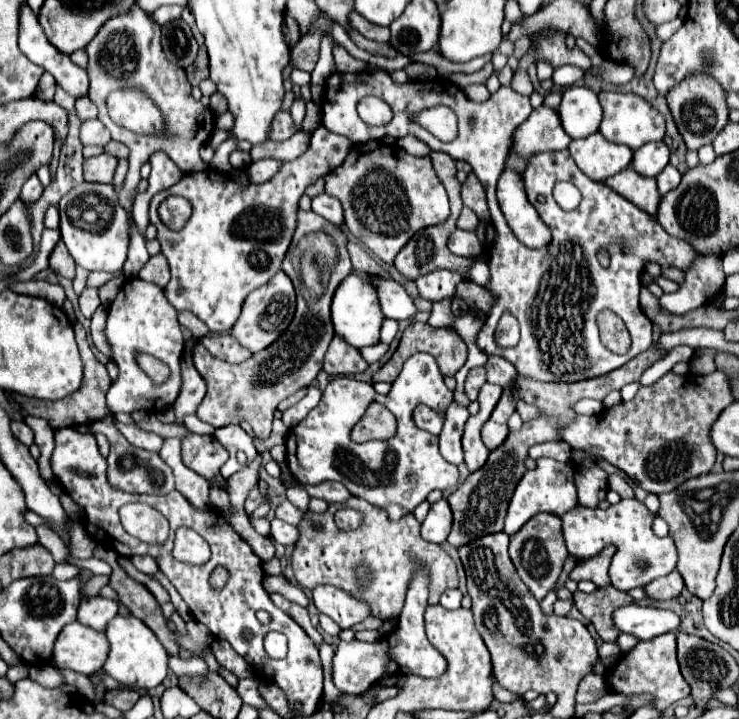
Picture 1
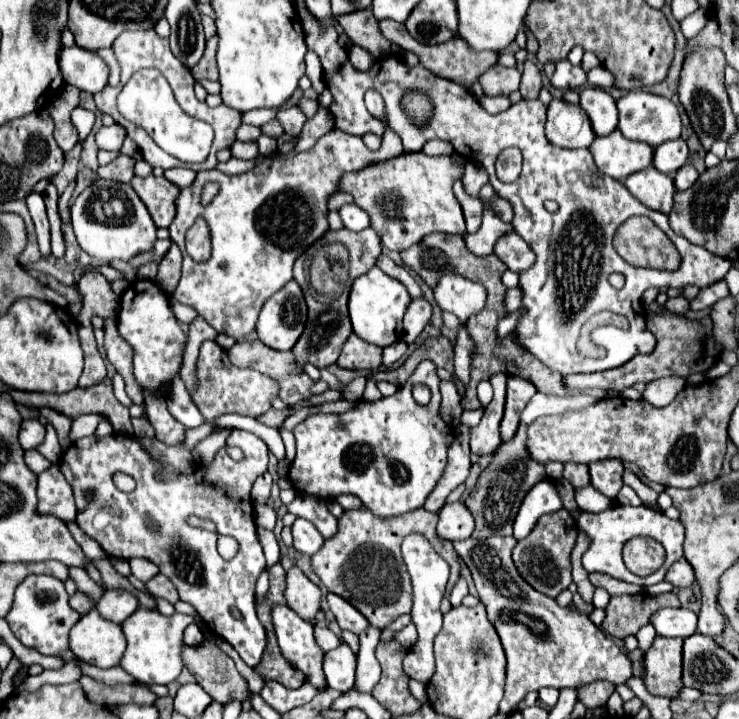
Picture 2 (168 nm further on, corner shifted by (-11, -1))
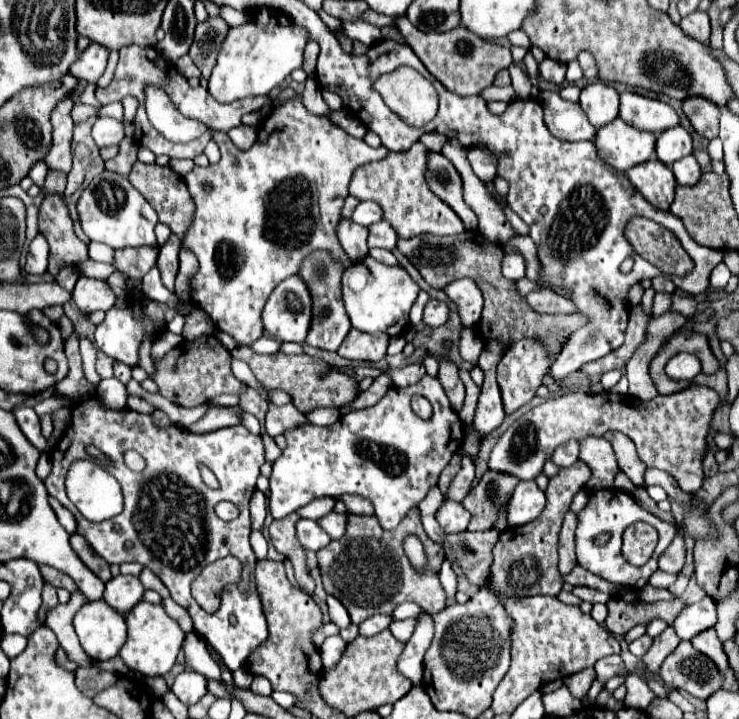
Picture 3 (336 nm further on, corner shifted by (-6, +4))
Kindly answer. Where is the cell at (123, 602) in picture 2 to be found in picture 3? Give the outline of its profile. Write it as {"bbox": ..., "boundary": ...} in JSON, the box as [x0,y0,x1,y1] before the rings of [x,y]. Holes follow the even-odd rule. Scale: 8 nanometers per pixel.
{"bbox":[103,575,145,615],"boundary":[[[119,575],[105,583],[103,599],[109,607],[113,607],[121,615],[125,615],[133,609],[133,605],[137,605],[143,599],[143,593],[145,593],[145,587],[141,585],[141,581],[137,577]]]}

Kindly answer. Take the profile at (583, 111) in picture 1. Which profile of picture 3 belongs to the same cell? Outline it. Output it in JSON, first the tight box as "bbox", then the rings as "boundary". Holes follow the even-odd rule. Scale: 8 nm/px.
{"bbox":[579,83,619,129],"boundary":[[[589,83],[581,89],[579,99],[589,121],[599,129],[611,123],[619,111],[619,93],[605,83]]]}

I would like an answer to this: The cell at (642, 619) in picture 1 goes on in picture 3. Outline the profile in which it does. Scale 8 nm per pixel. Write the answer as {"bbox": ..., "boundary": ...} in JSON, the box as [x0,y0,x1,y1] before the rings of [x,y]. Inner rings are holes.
{"bbox":[671,597,717,641],"boundary":[[[705,597],[695,605],[685,607],[675,621],[671,623],[671,627],[675,629],[675,633],[683,639],[689,641],[693,635],[697,635],[699,631],[705,631],[709,627],[715,627],[717,623],[717,613],[715,613],[715,601]]]}

